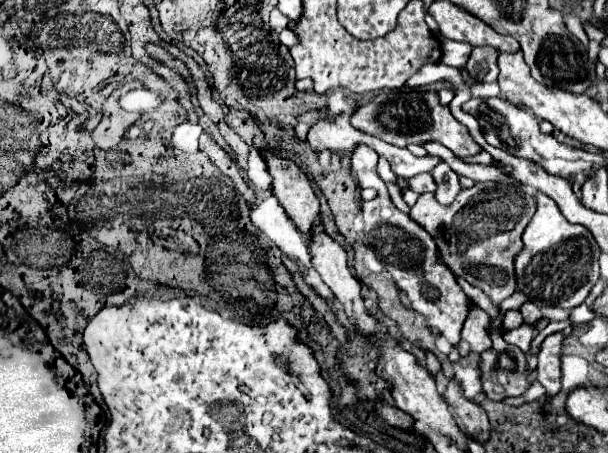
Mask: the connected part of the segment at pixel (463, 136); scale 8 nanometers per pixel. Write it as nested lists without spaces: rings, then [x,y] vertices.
[[[400,88],[400,90],[384,90],[378,96],[372,96],[370,102],[356,106],[354,114],[350,116],[350,122],[354,128],[376,136],[388,144],[394,144],[398,148],[406,148],[408,144],[426,144],[426,142],[440,142],[446,148],[450,148],[456,156],[476,156],[482,152],[482,148],[474,142],[468,128],[460,124],[448,106],[440,104],[440,98],[432,90],[422,88]]]

